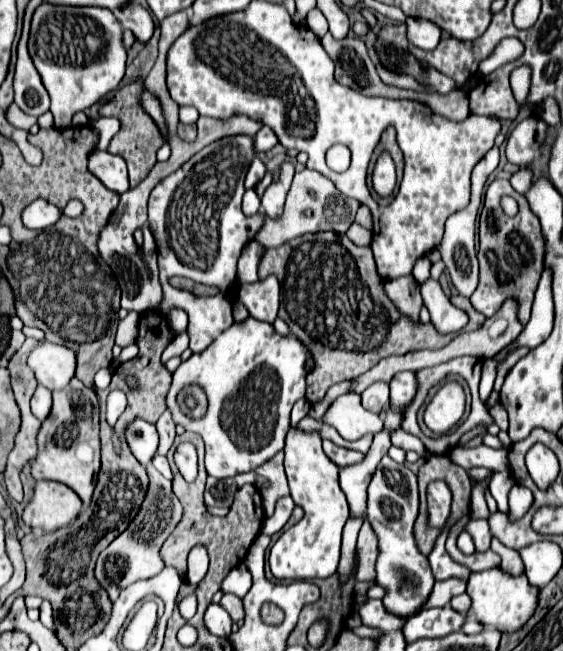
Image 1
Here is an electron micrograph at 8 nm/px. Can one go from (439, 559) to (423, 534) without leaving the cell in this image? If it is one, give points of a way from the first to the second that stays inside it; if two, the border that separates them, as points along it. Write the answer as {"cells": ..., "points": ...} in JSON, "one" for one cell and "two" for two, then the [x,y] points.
{"cells":"two","points":[[428,557],[429,554],[432,552],[432,549],[434,548],[436,539],[440,536],[441,530]]}

